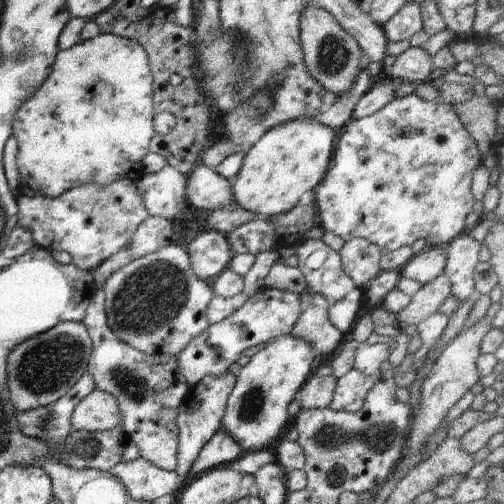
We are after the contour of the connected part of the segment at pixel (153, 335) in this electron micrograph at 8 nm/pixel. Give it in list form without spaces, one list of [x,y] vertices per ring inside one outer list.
[[[166,246],[159,252],[128,262],[104,284],[105,310],[110,330],[121,342],[146,354],[180,354],[190,340],[210,328],[206,312],[215,294],[211,283],[198,280],[184,247]]]

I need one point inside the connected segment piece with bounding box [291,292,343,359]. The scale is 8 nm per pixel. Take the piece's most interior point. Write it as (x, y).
(313, 326)

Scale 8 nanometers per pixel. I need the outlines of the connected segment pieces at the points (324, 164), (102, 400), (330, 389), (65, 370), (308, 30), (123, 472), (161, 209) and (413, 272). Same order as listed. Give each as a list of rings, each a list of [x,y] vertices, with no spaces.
[[[308,116],[278,124],[245,152],[242,168],[232,180],[235,203],[268,218],[289,212],[311,195],[330,167],[338,136],[336,130],[314,119]]]
[[[92,392],[75,407],[71,426],[76,431],[103,432],[122,425],[122,412],[116,400],[106,392]]]
[[[311,376],[300,392],[301,411],[329,408],[338,379],[331,376]]]
[[[71,321],[60,322],[55,328],[14,346],[6,358],[6,384],[17,411],[51,407],[62,399],[87,373],[92,350],[86,326]]]
[[[308,5],[299,20],[299,36],[302,48],[302,60],[306,72],[314,78],[328,93],[343,94],[354,85],[358,75],[358,64],[363,51],[358,42],[346,32],[327,10]]]
[[[146,458],[132,461],[122,460],[114,466],[112,473],[122,482],[132,499],[152,502],[172,492],[177,492],[180,479],[175,471],[169,472],[150,464]]]
[[[166,164],[156,173],[144,173],[134,184],[149,215],[162,216],[173,222],[188,204],[186,178],[174,166]]]
[[[427,245],[426,248],[400,270],[401,277],[426,285],[428,282],[445,274],[446,252],[441,246]]]

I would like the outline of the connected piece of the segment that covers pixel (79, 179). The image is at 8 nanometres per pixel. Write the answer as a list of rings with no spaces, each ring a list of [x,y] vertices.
[[[99,33],[91,40],[59,51],[50,76],[36,94],[24,102],[12,122],[13,136],[18,142],[20,186],[17,195],[58,198],[82,184],[104,186],[127,179],[129,172],[139,170],[142,158],[149,152],[150,140],[156,134],[152,86],[148,56],[136,40]]]

